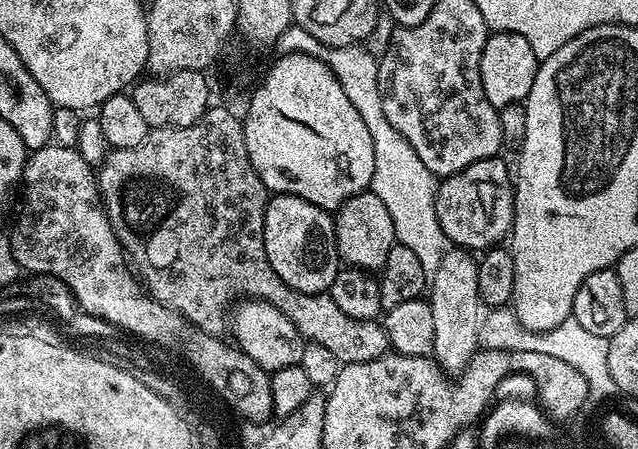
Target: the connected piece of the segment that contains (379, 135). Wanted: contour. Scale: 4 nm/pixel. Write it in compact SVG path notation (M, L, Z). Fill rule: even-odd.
M291 27L281 34L279 49L281 53L306 53L317 57L328 65L330 71L343 83L343 91L355 111L359 111L363 123L367 123L367 131L371 131L371 147L375 147L375 175L371 191L383 199L387 212L391 215L391 223L395 223L396 244L411 247L419 258L419 263L427 267L436 266L439 254L446 248L445 232L439 227L439 219L435 211L438 178L427 171L423 159L415 155L415 147L391 127L387 115L383 115L383 99L379 91L379 75L377 74L378 58L372 57L365 50L364 44L347 47L329 47L319 43L315 35L300 27Z

